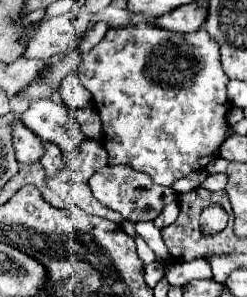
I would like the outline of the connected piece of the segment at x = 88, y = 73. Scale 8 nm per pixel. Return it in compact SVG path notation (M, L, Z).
M139 23L139 25L127 25L127 27L109 29L105 33L105 37L89 53L83 53L81 65L77 67L77 73L79 73L79 79L85 85L85 89L91 91L95 109L101 115L101 121L103 121L103 147L109 153L109 165L129 165L129 167L135 167L135 171L143 171L145 175L151 175L151 179L155 179L155 183L159 183L163 187L171 187L175 181L183 179L191 171L201 171L213 159L217 159L219 147L225 141L227 111L231 107L229 101L227 101L227 89L225 89L229 77L221 69L219 45L207 35L207 31L195 31L195 33L183 35L183 33L173 33L173 31L159 29L153 23Z

